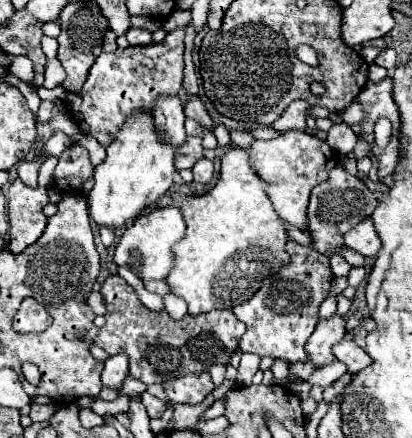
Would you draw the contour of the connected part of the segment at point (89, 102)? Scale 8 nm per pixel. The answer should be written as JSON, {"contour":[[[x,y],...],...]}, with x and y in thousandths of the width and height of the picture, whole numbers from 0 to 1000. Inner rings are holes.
{"contour":[[[430,62],[405,75],[391,98],[308,107],[299,116],[245,121],[216,162],[216,176],[197,212],[163,212],[167,253],[192,295],[231,313],[250,336],[265,336],[279,304],[318,253],[337,249],[352,258],[371,253],[381,217],[430,217],[444,189],[444,84],[454,62]]]}

